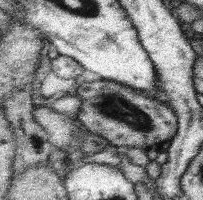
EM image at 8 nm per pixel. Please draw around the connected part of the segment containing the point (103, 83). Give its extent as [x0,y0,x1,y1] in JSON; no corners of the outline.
[76,78,179,149]

